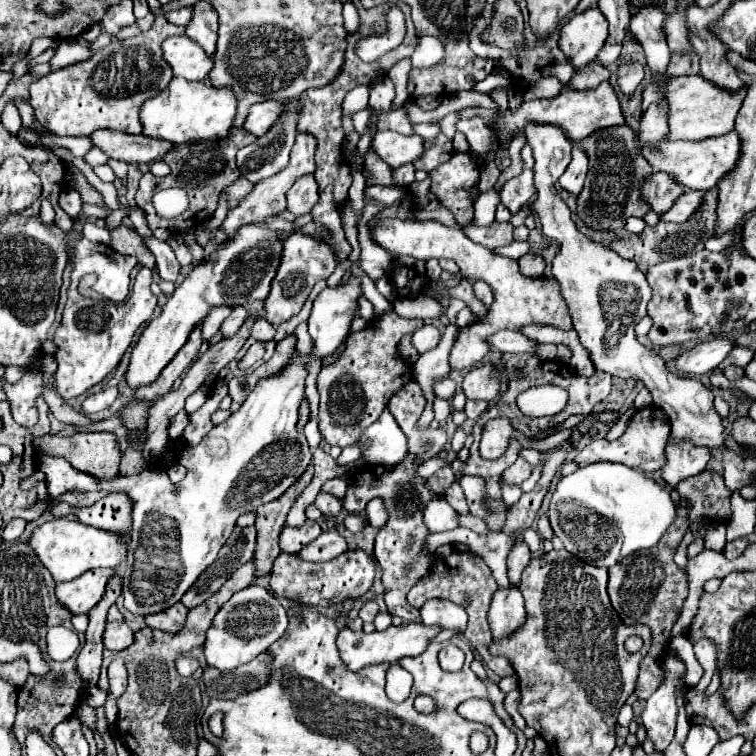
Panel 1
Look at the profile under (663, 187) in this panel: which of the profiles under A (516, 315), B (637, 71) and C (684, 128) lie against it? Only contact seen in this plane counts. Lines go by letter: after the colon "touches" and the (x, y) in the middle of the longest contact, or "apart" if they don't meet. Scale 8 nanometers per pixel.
A: apart
B: apart
C: apart

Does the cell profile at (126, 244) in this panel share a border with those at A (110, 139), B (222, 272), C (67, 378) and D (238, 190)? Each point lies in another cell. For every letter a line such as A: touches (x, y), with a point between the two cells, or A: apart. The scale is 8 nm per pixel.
A: apart
B: apart
C: touches (138, 271)
D: apart

